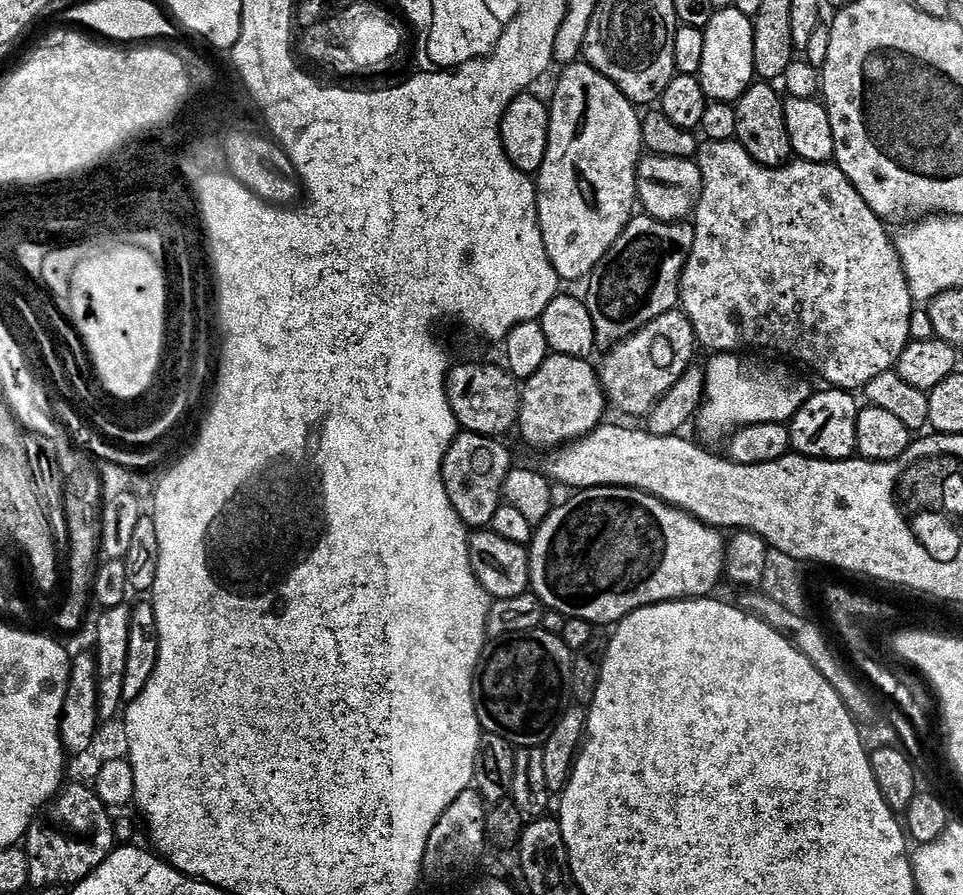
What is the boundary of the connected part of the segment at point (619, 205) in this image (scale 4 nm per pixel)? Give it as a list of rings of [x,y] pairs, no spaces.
[[[586,62],[563,69],[548,113],[548,149],[535,177],[546,254],[561,281],[592,275],[638,208],[636,167],[646,147],[637,105]]]

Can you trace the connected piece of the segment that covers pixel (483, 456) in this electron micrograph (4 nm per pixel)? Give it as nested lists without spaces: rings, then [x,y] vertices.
[[[461,431],[456,441],[448,448],[444,459],[444,485],[454,510],[469,529],[484,530],[496,516],[502,505],[504,483],[514,467],[508,448],[499,439],[479,436],[476,432]]]

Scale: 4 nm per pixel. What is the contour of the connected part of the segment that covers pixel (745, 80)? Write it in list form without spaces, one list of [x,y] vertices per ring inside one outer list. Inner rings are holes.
[[[717,7],[713,11],[708,25],[702,29],[702,36],[704,36],[704,49],[700,52],[698,79],[705,96],[712,102],[716,102],[716,100],[729,100],[729,102],[739,100],[747,88],[753,87],[754,81],[757,79],[754,58],[755,26],[753,17],[751,15],[747,16],[740,8]]]

